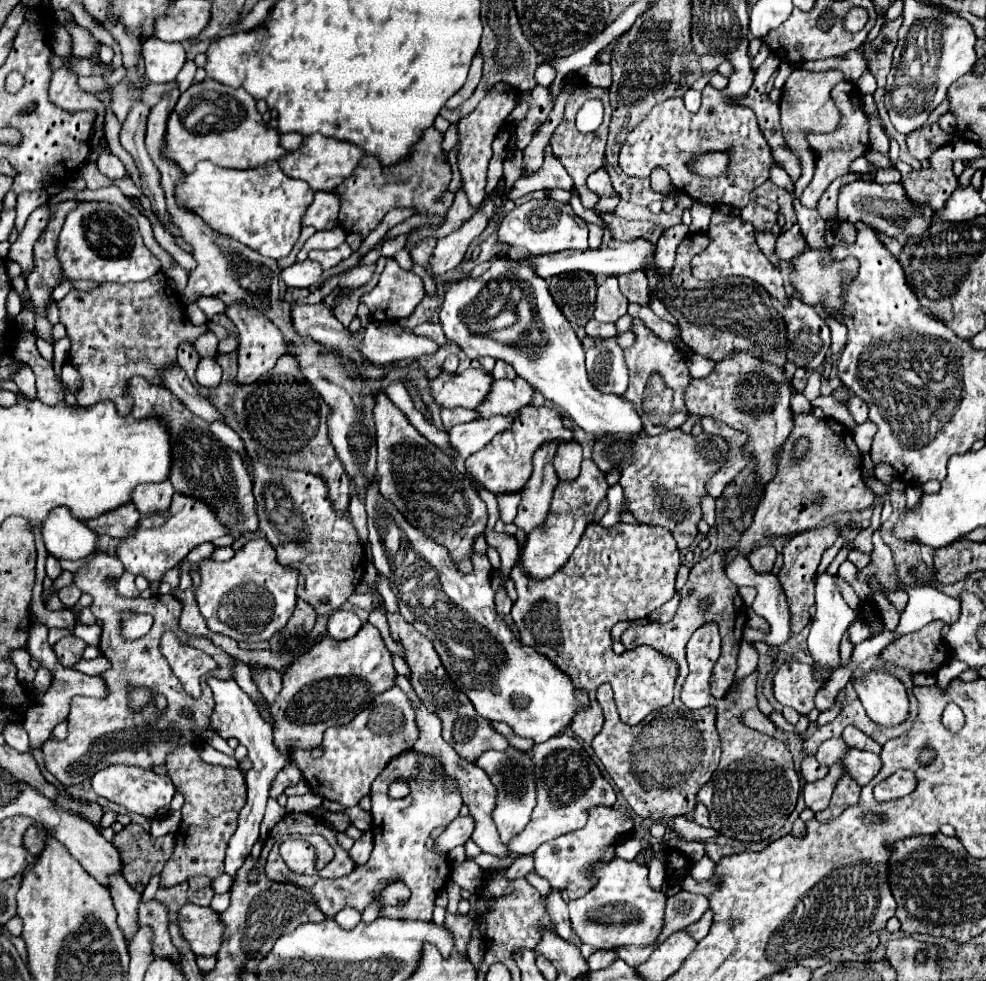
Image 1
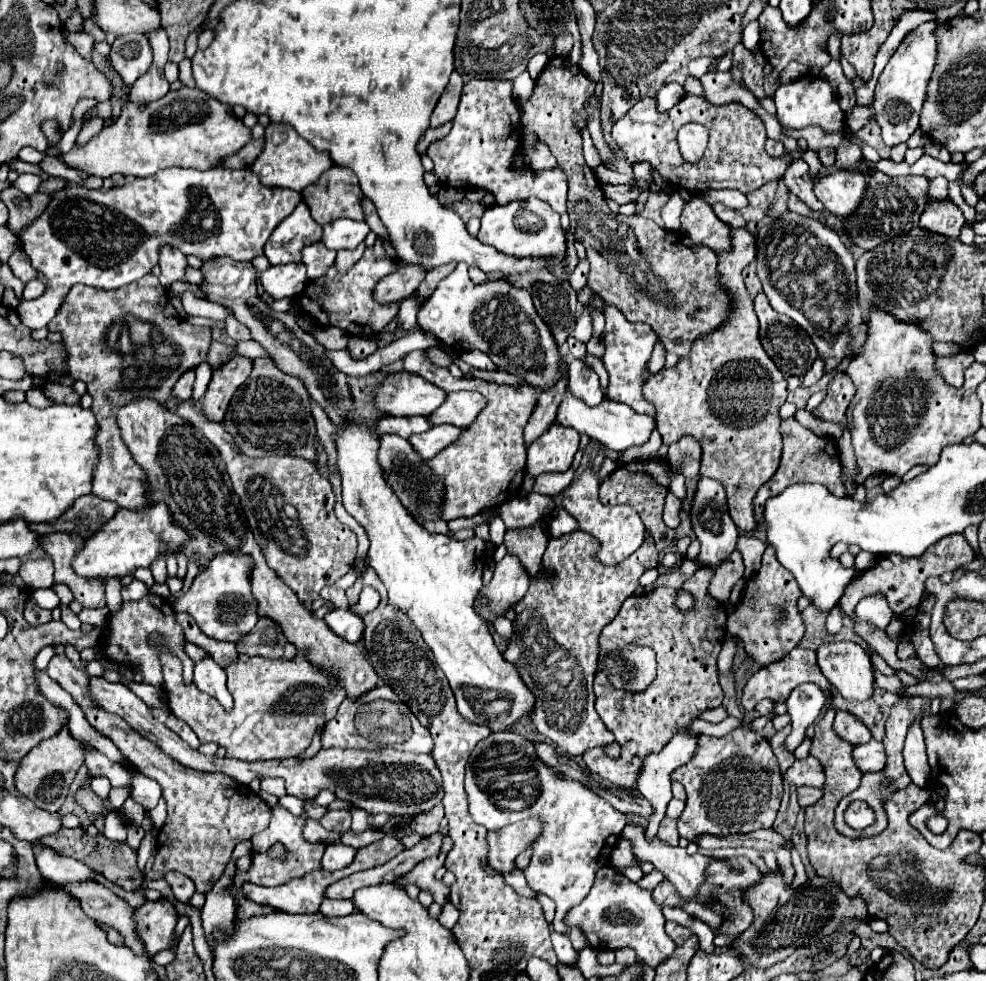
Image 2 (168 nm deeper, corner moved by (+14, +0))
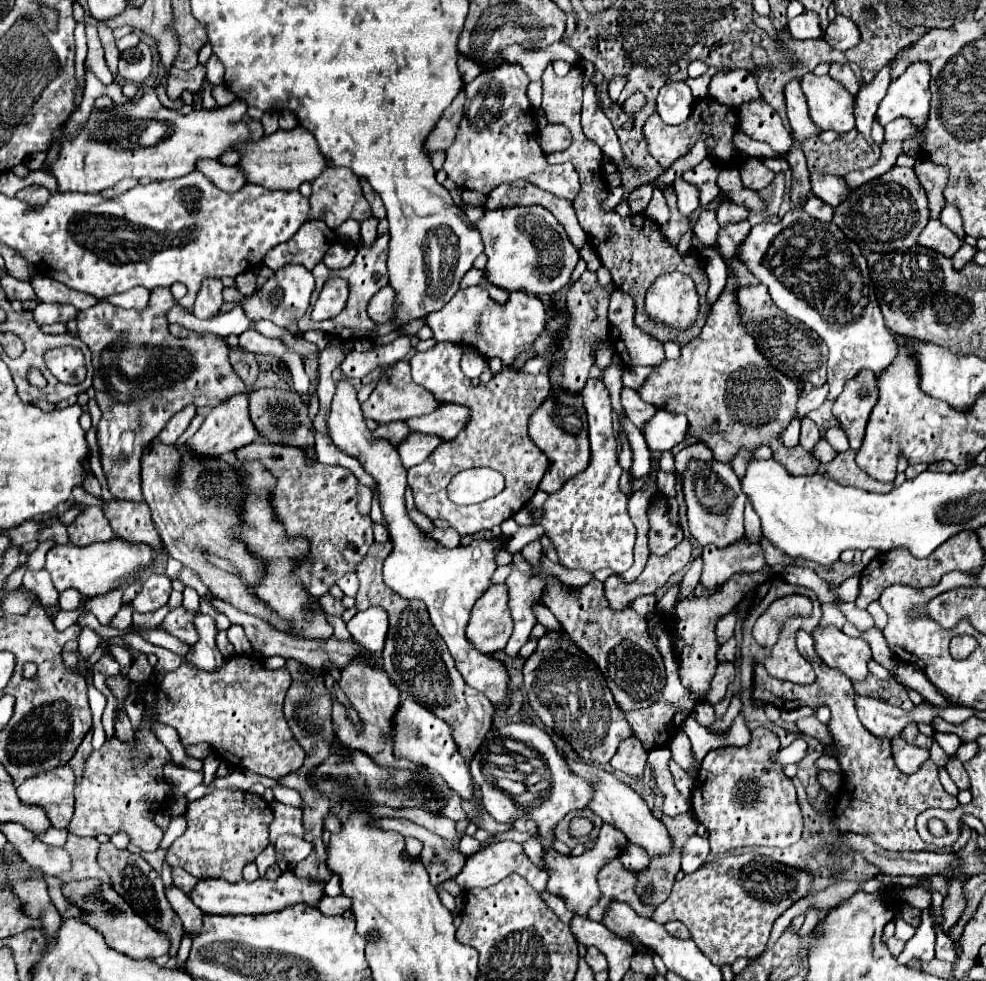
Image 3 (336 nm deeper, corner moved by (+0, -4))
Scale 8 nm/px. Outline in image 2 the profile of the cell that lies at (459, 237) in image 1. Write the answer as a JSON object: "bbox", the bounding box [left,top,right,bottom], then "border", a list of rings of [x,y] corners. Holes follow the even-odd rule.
{"bbox":[374,264,428,304],"border":[[[406,264],[378,282],[378,286],[374,288],[374,298],[384,304],[402,300],[404,296],[416,292],[416,288],[426,278],[426,274],[428,272],[420,264]]]}

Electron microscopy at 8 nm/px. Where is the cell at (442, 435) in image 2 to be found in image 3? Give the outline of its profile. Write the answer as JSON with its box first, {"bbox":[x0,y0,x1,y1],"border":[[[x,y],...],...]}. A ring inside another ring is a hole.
{"bbox":[396,432,442,468],"border":[[[412,432],[396,446],[396,450],[402,458],[404,468],[412,468],[412,466],[424,462],[430,456],[432,448],[436,448],[436,444],[442,444],[442,440],[436,440],[434,436],[424,436],[424,434]]]}

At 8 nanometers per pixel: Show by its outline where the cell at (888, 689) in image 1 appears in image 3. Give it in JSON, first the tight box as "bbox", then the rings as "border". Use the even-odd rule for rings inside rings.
{"bbox":[812,626,872,680],"border":[[[816,626],[812,632],[814,650],[818,658],[840,668],[850,680],[864,680],[868,674],[868,660],[872,658],[868,642],[860,638],[850,638],[836,626]]]}

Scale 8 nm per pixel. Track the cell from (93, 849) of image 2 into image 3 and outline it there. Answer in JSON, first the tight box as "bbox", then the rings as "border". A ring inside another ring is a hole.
{"bbox":[98,842,184,958],"border":[[[106,842],[100,846],[100,854],[98,854],[98,864],[100,868],[104,868],[112,880],[112,886],[116,888],[116,892],[158,932],[164,932],[170,940],[170,958],[176,956],[180,940],[184,936],[184,926],[180,922],[180,918],[176,916],[176,912],[172,910],[172,906],[168,904],[166,896],[164,896],[164,884],[160,874],[140,856],[140,854],[130,854],[128,850],[118,850],[112,842]]]}

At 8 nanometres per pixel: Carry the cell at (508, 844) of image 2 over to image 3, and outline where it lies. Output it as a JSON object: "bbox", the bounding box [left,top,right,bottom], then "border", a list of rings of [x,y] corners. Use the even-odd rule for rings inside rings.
{"bbox":[454,840,548,892],"border":[[[508,840],[490,844],[490,846],[486,846],[484,850],[472,854],[472,856],[468,858],[468,864],[464,866],[464,870],[454,878],[454,882],[460,886],[462,892],[468,892],[468,890],[472,890],[472,888],[488,888],[488,886],[500,882],[502,878],[506,878],[506,876],[512,874],[512,872],[518,872],[520,876],[524,876],[538,892],[546,892],[548,874],[546,874],[544,870],[538,870],[538,867],[528,860],[528,856],[524,854],[524,850],[522,850],[522,846],[520,846],[518,842],[508,842]]]}

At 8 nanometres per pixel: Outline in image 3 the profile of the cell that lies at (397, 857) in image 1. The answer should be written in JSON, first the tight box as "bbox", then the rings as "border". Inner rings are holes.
{"bbox":[188,872,322,914],"border":[[[284,872],[276,880],[256,880],[256,882],[236,882],[230,884],[220,878],[208,878],[198,880],[194,890],[188,894],[188,898],[204,912],[204,914],[264,914],[264,912],[276,912],[292,904],[316,904],[322,898],[320,888],[316,884],[308,884],[308,880],[296,880],[294,872]]]}

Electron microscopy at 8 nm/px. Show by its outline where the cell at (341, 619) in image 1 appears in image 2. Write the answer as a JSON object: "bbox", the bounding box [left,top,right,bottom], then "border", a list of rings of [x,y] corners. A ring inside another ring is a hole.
{"bbox":[324,608,362,644],"border":[[[334,608],[324,616],[324,622],[336,636],[340,636],[342,640],[346,640],[350,644],[356,644],[362,636],[362,618],[350,610]]]}

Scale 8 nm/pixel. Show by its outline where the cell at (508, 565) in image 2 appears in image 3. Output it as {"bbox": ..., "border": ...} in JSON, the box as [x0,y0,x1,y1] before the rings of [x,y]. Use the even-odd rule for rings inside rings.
{"bbox":[466,584,512,656],"border":[[[504,584],[490,586],[470,612],[466,638],[478,652],[484,652],[486,656],[502,650],[512,634],[506,590],[508,588],[504,588]]]}

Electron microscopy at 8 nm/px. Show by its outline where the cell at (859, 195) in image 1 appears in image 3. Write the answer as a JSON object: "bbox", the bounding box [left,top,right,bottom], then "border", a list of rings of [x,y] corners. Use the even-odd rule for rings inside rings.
{"bbox":[810,172,850,206],"border":[[[812,172],[810,182],[812,182],[812,194],[830,206],[836,206],[842,200],[842,196],[848,196],[848,192],[850,192],[846,188],[844,178],[830,176],[824,172]]]}

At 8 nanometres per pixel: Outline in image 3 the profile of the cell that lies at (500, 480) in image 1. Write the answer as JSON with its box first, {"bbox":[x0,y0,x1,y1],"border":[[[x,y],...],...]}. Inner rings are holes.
{"bbox":[408,342,550,536],"border":[[[438,342],[428,352],[418,352],[410,360],[412,380],[426,388],[436,400],[446,404],[460,404],[470,410],[468,424],[460,434],[444,444],[440,444],[422,464],[408,470],[408,486],[414,492],[416,510],[430,520],[446,520],[460,536],[476,534],[480,530],[492,530],[504,520],[512,518],[538,490],[538,484],[548,470],[548,458],[528,436],[528,416],[544,402],[550,392],[548,374],[528,374],[512,368],[502,368],[488,384],[474,386],[460,368],[463,347],[459,344]],[[488,466],[506,478],[506,488],[498,496],[472,506],[452,504],[446,496],[448,482],[466,468]]]}

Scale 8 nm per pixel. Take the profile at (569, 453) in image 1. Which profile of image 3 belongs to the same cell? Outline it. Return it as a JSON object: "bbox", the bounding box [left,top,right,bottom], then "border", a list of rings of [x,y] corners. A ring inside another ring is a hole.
{"bbox":[528,388,590,492],"border":[[[560,388],[560,394],[556,398],[550,392],[550,396],[544,400],[544,404],[540,404],[534,410],[534,414],[530,416],[528,428],[530,428],[532,442],[550,458],[550,468],[538,486],[540,490],[556,492],[564,484],[566,478],[576,476],[578,472],[584,470],[584,466],[588,466],[588,460],[590,460],[588,420],[586,420],[586,410],[584,410],[580,392],[568,392],[568,390]],[[568,420],[578,420],[578,422],[574,426],[570,426]]]}

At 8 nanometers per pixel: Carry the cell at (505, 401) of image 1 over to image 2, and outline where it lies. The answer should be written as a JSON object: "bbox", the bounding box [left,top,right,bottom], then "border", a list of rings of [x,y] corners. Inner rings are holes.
{"bbox":[428,392,486,428],"border":[[[450,392],[446,404],[434,410],[428,418],[434,426],[454,424],[460,428],[468,428],[474,422],[474,418],[478,418],[484,406],[486,406],[486,398],[482,398],[478,392]]]}

